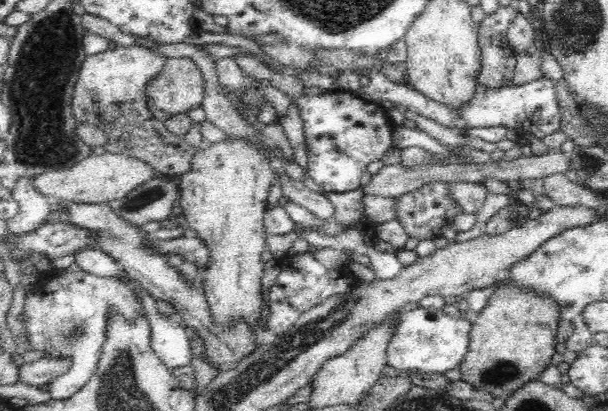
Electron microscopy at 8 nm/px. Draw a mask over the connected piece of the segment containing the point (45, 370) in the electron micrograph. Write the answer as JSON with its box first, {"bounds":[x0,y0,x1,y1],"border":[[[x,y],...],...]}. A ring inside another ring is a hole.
{"bounds":[17,358,69,386],"border":[[[45,358],[35,360],[31,364],[21,364],[17,370],[17,383],[27,386],[41,386],[51,382],[51,378],[67,372],[69,361],[45,361]]]}

